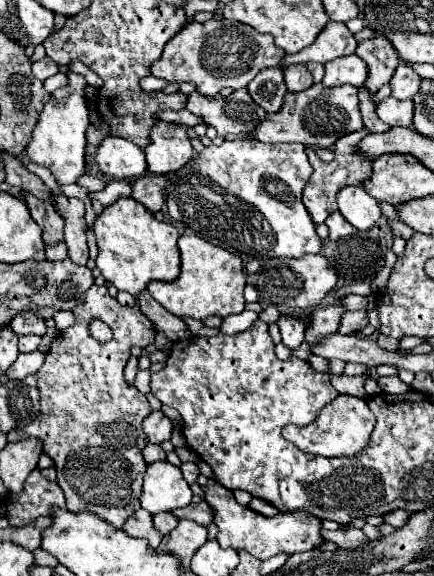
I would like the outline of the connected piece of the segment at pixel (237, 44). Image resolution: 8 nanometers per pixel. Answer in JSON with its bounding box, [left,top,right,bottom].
[150,20,284,96]

